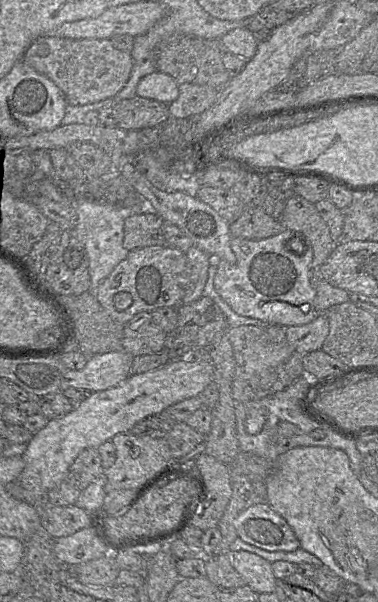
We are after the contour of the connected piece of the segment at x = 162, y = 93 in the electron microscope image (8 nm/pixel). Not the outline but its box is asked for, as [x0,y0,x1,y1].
[136,71,178,104]

